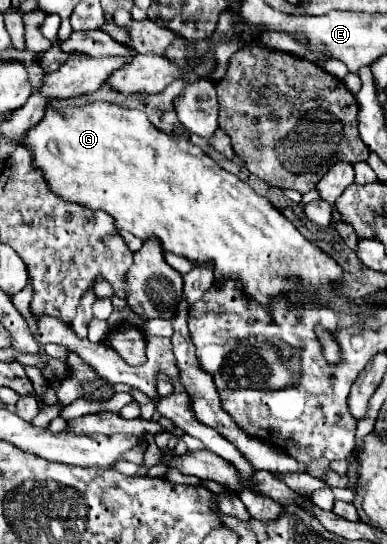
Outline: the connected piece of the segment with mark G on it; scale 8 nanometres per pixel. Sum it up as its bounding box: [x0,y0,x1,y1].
[18,102,366,328]

